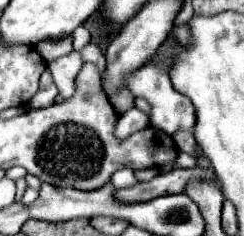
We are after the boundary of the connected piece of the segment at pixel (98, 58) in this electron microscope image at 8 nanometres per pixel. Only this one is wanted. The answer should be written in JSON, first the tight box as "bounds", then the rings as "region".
{"bounds":[84,42,105,75],"region":[[[90,42],[88,44],[88,59],[84,59],[84,62],[91,62],[95,64],[95,67],[101,71],[101,75],[105,73],[105,55],[101,53],[101,49],[99,49],[99,45],[97,43]]]}

